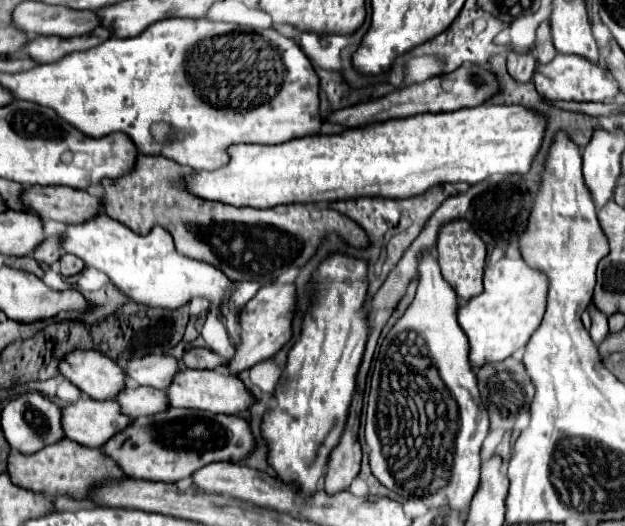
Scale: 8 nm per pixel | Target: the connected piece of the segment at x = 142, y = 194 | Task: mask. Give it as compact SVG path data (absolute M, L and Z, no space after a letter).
M139 154L131 172L113 180L101 180L101 188L105 190L101 212L123 222L137 234L147 234L153 226L165 228L173 236L177 252L219 268L233 282L255 280L267 284L289 266L299 268L307 264L327 232L339 234L355 248L367 246L365 232L325 204L285 204L257 210L209 202L179 188L179 178L191 172L191 168L179 166L163 156Z

